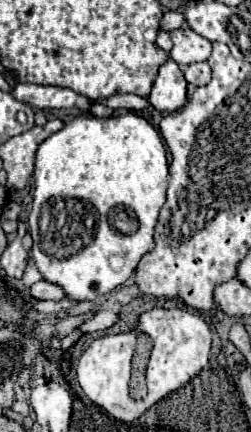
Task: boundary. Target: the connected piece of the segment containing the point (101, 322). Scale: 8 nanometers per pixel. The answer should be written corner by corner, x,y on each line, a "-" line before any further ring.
98,311
92,319
84,321
80,325
80,331
82,333
94,333
94,331
104,331
108,327
112,327
116,323
116,313
112,311

